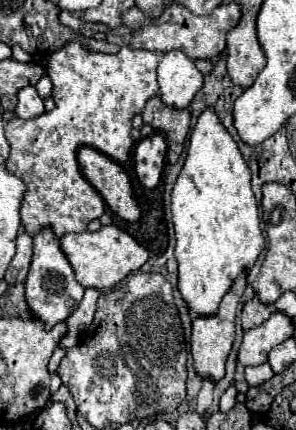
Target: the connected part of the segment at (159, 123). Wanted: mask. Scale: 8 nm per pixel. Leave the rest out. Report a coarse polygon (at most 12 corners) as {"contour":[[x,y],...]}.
{"contour":[[159,95],[145,105],[143,123],[167,135],[175,163],[191,127],[189,109],[169,109]]}

